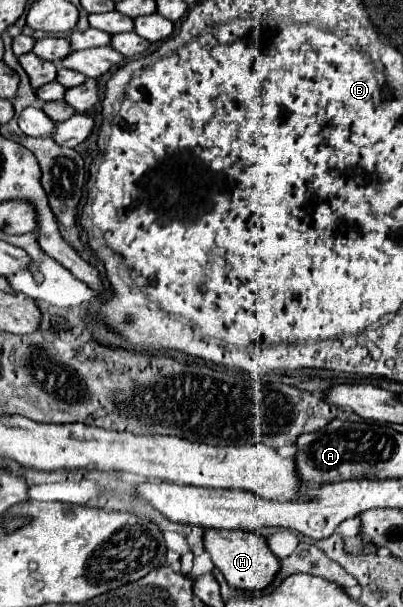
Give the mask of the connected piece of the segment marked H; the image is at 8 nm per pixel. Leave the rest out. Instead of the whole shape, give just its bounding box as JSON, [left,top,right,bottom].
[205,528,281,590]

